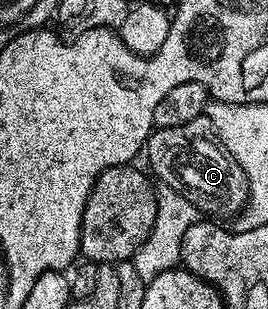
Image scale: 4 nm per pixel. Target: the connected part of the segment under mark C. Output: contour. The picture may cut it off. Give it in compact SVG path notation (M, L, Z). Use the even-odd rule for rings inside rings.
M204 115L195 118L195 122L186 122L184 126L154 130L143 152L146 157L149 155L152 175L158 181L161 179L166 189L178 192L184 203L196 208L198 213L213 218L233 218L249 202L249 183L239 162L235 162L233 155L221 147L213 123Z

